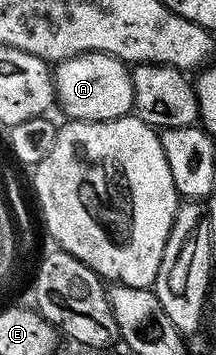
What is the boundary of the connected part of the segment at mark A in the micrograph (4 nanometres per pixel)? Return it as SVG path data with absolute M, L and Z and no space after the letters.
M80 53L66 61L56 62L52 70L53 92L56 104L66 114L66 118L75 121L110 121L128 117L133 113L133 92L131 91L130 66L117 57L106 53Z

